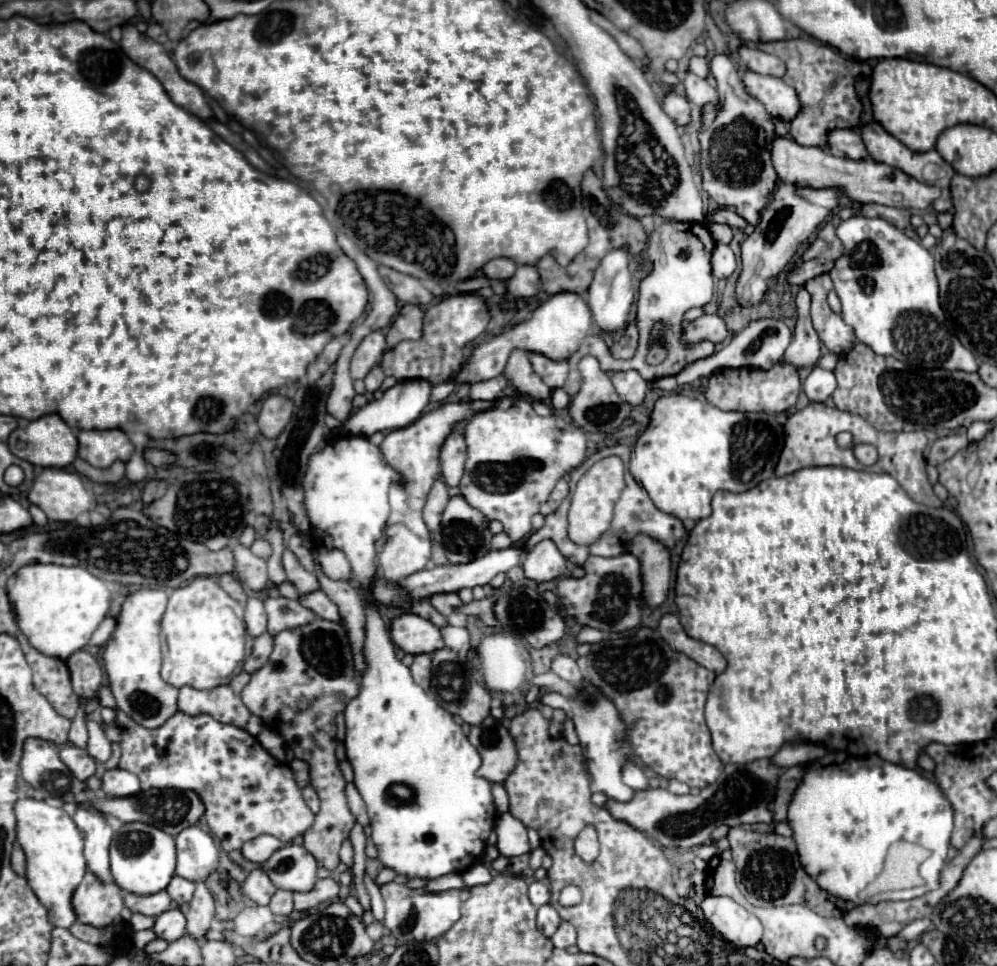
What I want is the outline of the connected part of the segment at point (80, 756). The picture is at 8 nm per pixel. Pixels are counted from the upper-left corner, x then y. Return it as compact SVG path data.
M66 745L60 749L60 759L72 771L72 775L80 781L90 779L96 773L96 761L88 755L86 749L78 749L74 745Z

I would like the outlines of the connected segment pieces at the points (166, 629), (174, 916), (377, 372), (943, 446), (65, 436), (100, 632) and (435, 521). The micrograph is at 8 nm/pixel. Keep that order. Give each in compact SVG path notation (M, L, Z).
M196 577L192 583L178 587L170 593L166 613L162 617L162 679L174 687L196 687L212 689L238 673L244 661L244 643L246 643L246 623L240 613L240 605L220 589L214 577Z
M170 909L170 911L164 911L162 915L156 917L156 925L154 925L154 933L172 943L180 937L186 935L186 917L180 909Z
M374 367L368 375L366 375L366 379L364 379L364 383L366 383L366 389L370 391L370 393L374 393L374 391L378 391L380 389L380 385L382 385L382 381L384 381L384 371L380 369L380 367Z
M952 433L948 437L940 437L932 445L932 449L928 453L928 461L932 465L938 465L938 463L946 461L948 457L952 457L954 453L958 453L960 449L964 449L966 445L968 445L968 437L964 433Z
M48 413L44 417L38 417L36 421L30 421L26 427L18 427L8 437L10 451L36 465L36 467L66 467L76 459L78 453L78 439L76 433L62 421L58 413Z
M106 617L106 621L104 621L104 623L102 623L102 625L96 629L96 633L92 635L90 645L104 645L104 643L110 639L110 635L112 635L114 627L116 627L114 617Z
M436 481L430 489L430 495L428 495L428 501L426 501L426 507L424 507L424 521L428 525L430 531L438 529L440 527L440 517L448 505L448 487L444 481Z

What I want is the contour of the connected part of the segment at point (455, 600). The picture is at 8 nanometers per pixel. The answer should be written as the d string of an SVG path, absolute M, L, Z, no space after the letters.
M442 593L442 595L434 595L432 599L430 599L430 603L442 613L442 615L450 615L450 613L454 613L458 607L462 607L464 603L462 603L462 599L456 595L456 593Z

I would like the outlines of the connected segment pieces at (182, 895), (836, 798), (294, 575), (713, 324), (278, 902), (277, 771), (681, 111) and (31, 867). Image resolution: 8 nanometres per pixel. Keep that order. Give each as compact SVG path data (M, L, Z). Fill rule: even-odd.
M174 875L170 885L166 887L166 891L170 893L170 897L178 903L178 905L184 905L184 903L190 903L192 895L194 895L194 889L196 889L196 883L194 881L188 881L184 877L178 877Z
M836 751L822 757L820 761L838 763L818 765L818 761L812 761L804 775L804 781L798 785L794 799L788 807L794 841L808 875L828 893L852 901L857 906L890 899L912 899L936 889L940 869L946 863L950 833L954 827L952 807L946 801L944 793L938 789L938 785L924 779L918 771L904 769L880 757L858 759ZM920 865L924 865L924 883L918 869Z
M284 551L284 569L286 569L286 577L288 577L288 583L292 583L300 597L312 593L312 591L318 591L320 589L320 583L316 581L316 577L312 573L308 573L300 563L298 559L294 557L292 551Z
M702 315L696 321L692 321L686 329L684 329L684 343L698 343L698 341L712 341L712 343L722 343L728 337L728 329L722 317L718 315Z
M280 889L280 891L272 897L272 901L270 901L268 907L270 907L272 913L276 913L276 915L290 915L290 913L294 911L294 905L292 905L292 893Z
M116 709L120 729L120 769L134 773L142 789L192 789L206 805L204 819L224 851L240 849L246 841L268 833L284 843L302 835L314 821L302 799L292 769L276 761L248 731L224 725L210 715L176 713L158 729L136 725Z
M668 93L662 101L662 107L664 111L668 113L668 117L672 117L672 121L680 127L686 127L690 121L692 121L692 115L690 115L690 103L686 101L686 97L678 95L678 93Z
M18 799L16 801L16 841L20 843L20 847L26 853L26 879L28 885L32 887L32 891L36 893L36 897L40 899L42 905L48 907L48 919L52 925L56 927L70 927L76 921L76 913L72 907L72 895L76 891L76 885L80 885L84 873L88 871L86 859L84 859L84 839L82 833L78 831L76 823L72 821L72 817L58 807L50 807L44 801L38 799Z

